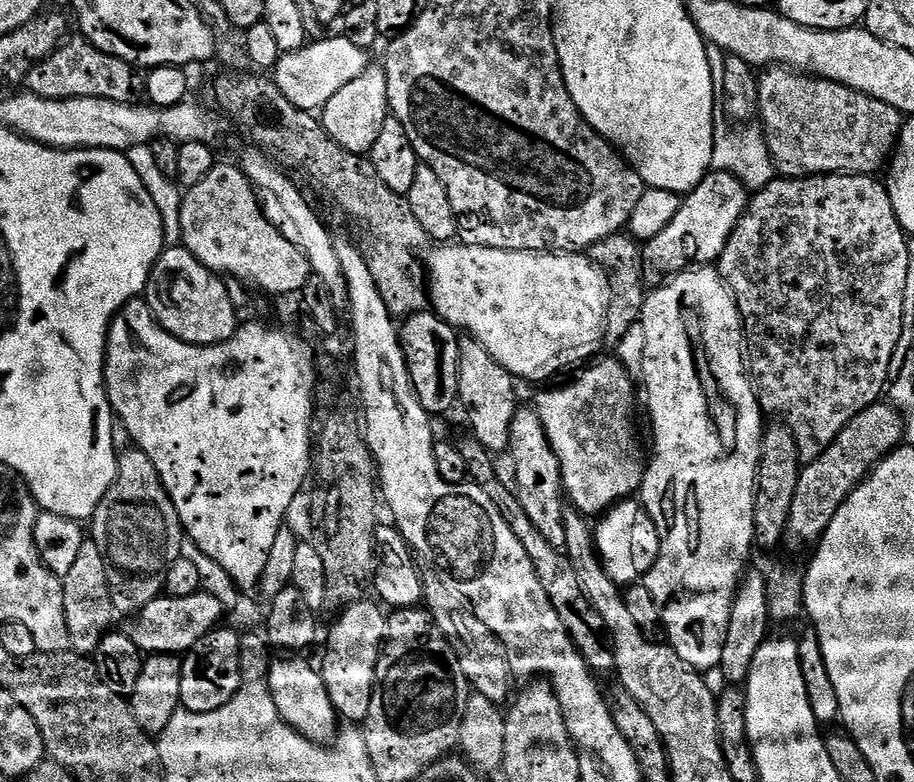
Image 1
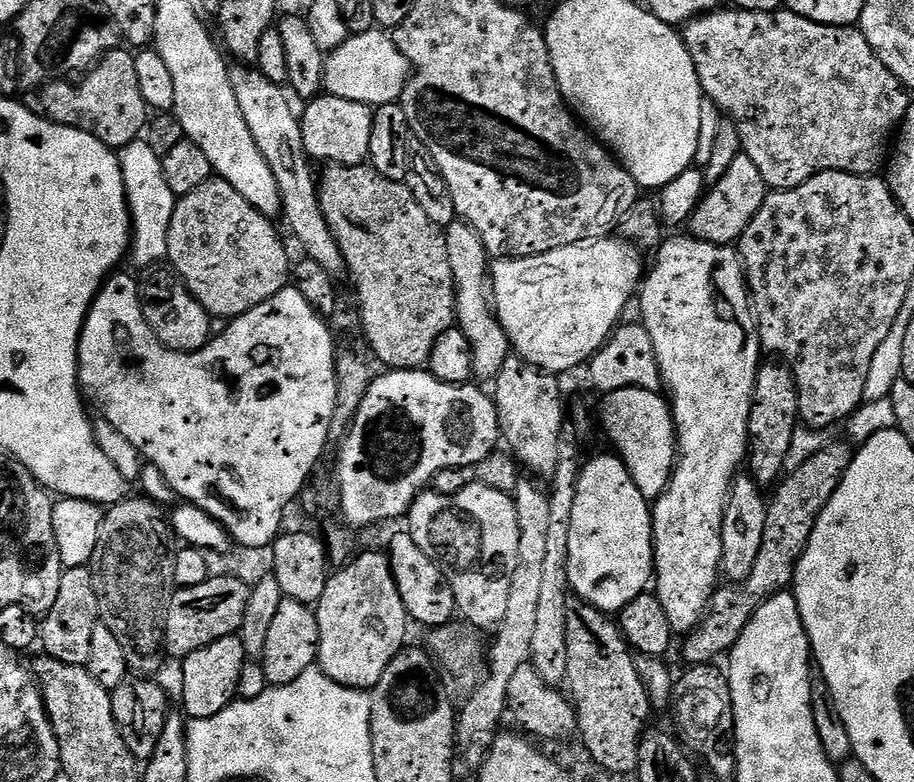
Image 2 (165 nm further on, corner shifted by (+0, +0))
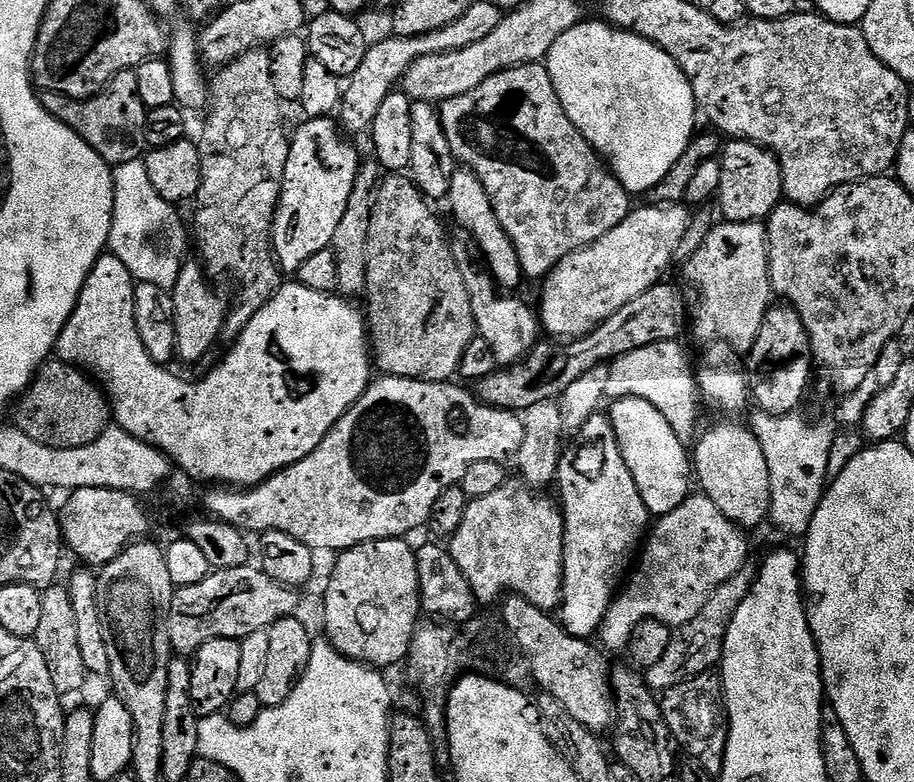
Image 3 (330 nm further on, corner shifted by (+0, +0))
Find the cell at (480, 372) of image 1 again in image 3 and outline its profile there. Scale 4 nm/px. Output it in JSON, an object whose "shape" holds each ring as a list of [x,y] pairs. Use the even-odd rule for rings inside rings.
{"shape":[[[457,167],[454,178],[450,182],[450,190],[446,197],[446,204],[452,207],[452,216],[469,232],[471,243],[480,249],[483,263],[487,271],[491,272],[496,283],[504,290],[516,290],[522,281],[518,250],[514,250],[514,242],[510,242],[510,234],[502,230],[502,222],[498,222],[498,214],[494,214],[494,206],[478,178],[469,168]]]}

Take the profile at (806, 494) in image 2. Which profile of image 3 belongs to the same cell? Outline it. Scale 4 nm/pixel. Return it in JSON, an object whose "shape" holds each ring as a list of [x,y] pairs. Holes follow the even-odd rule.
{"shape":[[[745,566],[738,574],[734,574],[729,582],[718,586],[718,590],[714,590],[714,594],[708,599],[706,606],[702,606],[702,610],[698,610],[698,614],[694,614],[694,618],[690,622],[686,622],[673,631],[666,654],[654,666],[650,666],[646,670],[648,686],[653,692],[666,693],[682,682],[693,680],[704,672],[713,671],[723,661],[726,630],[730,626],[738,606],[742,606],[746,594],[752,588],[753,579],[753,569],[751,572],[751,567]]]}

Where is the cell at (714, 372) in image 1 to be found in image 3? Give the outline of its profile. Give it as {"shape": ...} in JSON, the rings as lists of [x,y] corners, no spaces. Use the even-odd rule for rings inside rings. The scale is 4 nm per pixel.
{"shape":[[[760,222],[717,223],[706,238],[706,242],[683,265],[682,270],[688,275],[689,282],[696,287],[696,304],[694,300],[694,311],[690,316],[690,332],[704,344],[725,340],[728,344],[736,344],[740,354],[748,353],[754,346],[754,338],[758,338],[762,318],[766,318],[774,300],[772,283],[768,277],[768,234],[765,225]]]}

